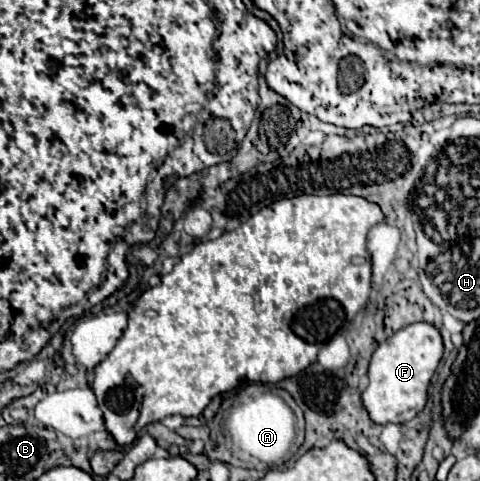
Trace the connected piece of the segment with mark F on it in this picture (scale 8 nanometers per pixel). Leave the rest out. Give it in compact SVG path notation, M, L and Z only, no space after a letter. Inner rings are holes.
M415 322L395 332L375 350L369 364L369 386L361 394L369 418L375 424L407 422L417 416L427 404L429 382L443 356L443 338L433 324Z

